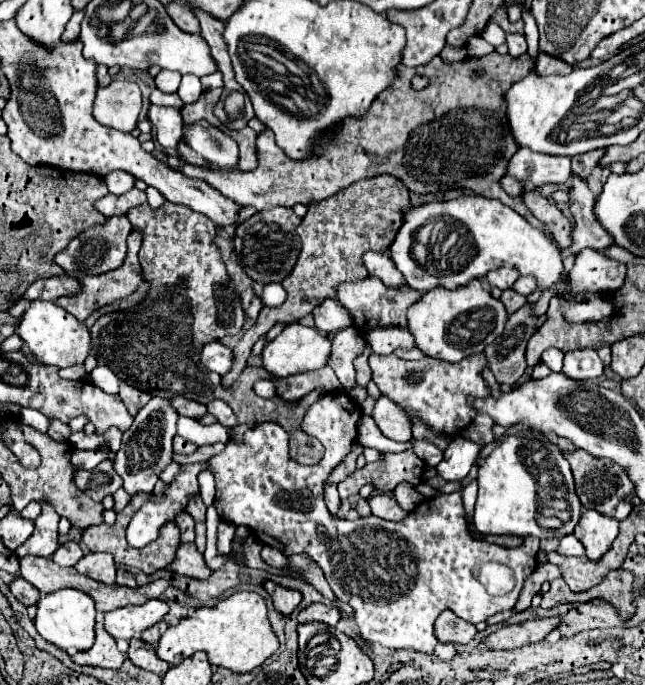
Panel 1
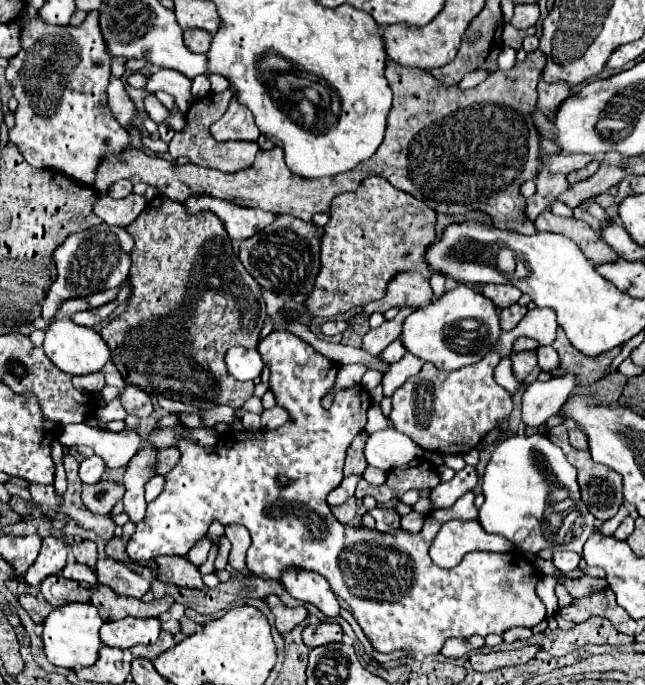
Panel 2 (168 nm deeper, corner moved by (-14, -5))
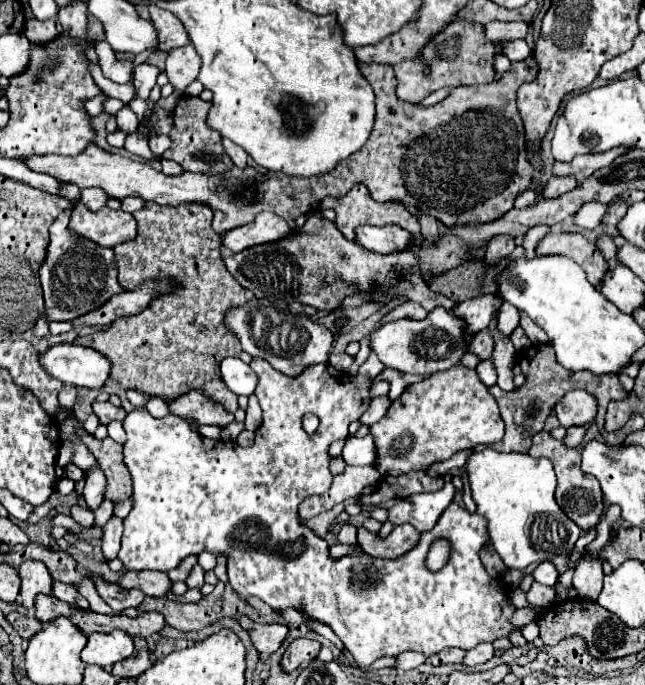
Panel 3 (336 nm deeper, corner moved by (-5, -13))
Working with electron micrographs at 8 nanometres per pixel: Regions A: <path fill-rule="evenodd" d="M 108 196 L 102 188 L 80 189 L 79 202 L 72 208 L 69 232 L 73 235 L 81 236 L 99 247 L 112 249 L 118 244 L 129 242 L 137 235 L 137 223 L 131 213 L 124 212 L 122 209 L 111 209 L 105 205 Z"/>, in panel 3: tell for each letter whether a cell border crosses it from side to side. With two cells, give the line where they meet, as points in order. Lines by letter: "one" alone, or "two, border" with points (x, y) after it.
A: two, border (79, 202), (91, 210), (96, 210), (106, 205)

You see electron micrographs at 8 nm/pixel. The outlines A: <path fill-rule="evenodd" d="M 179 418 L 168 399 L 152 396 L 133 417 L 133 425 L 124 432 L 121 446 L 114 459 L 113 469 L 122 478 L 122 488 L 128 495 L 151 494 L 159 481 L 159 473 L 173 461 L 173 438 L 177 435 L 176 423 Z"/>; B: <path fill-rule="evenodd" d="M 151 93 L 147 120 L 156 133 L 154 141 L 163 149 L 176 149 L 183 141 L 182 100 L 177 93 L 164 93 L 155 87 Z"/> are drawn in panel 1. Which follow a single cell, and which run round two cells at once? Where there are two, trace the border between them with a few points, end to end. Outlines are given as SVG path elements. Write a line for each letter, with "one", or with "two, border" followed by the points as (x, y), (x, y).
A: one
B: two, border (150, 104), (166, 105), (178, 109)

